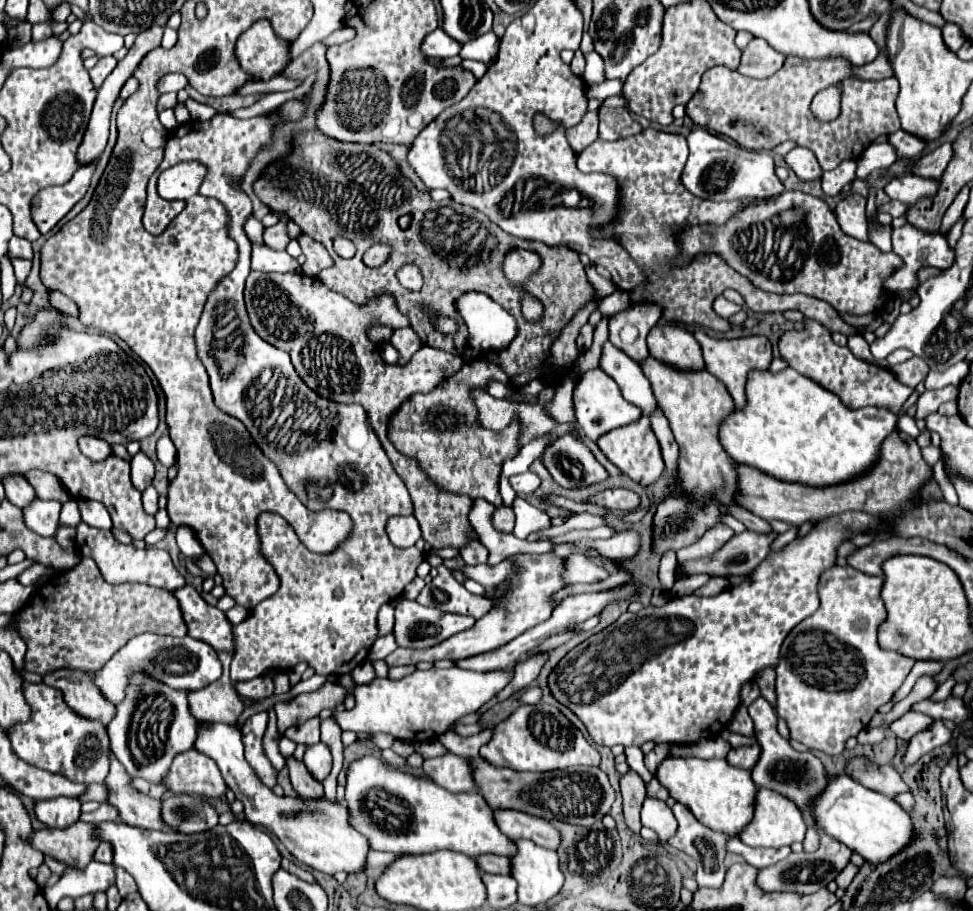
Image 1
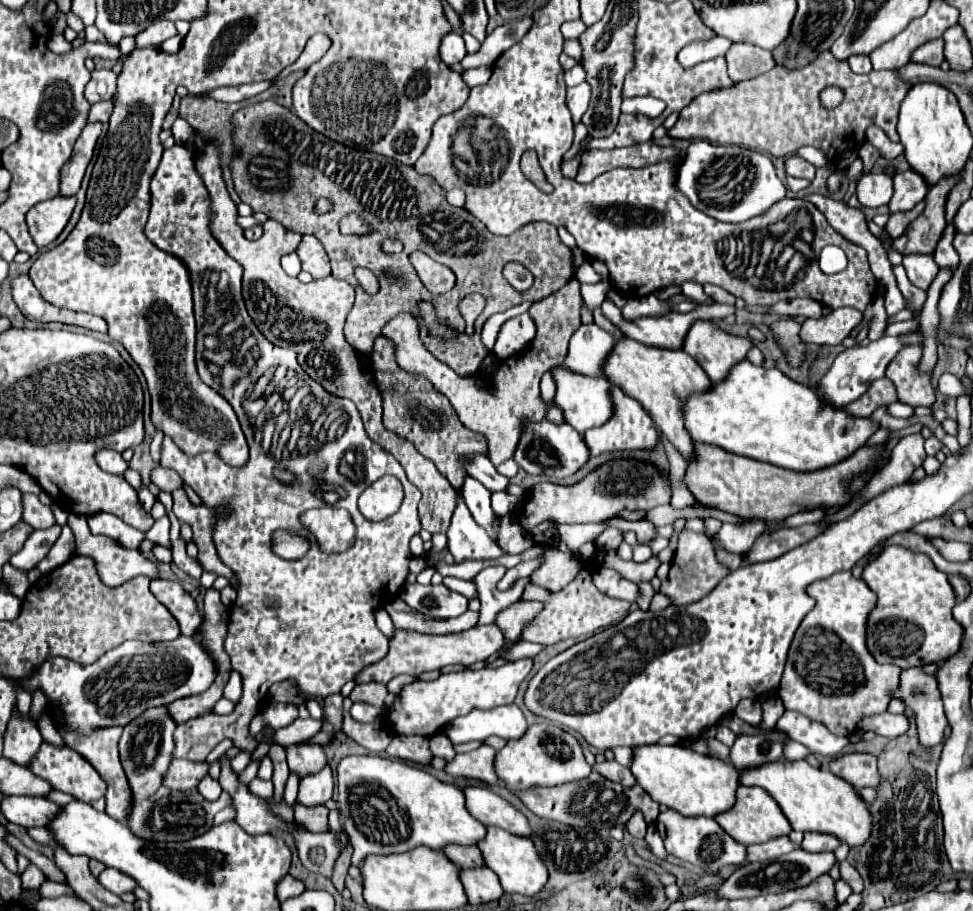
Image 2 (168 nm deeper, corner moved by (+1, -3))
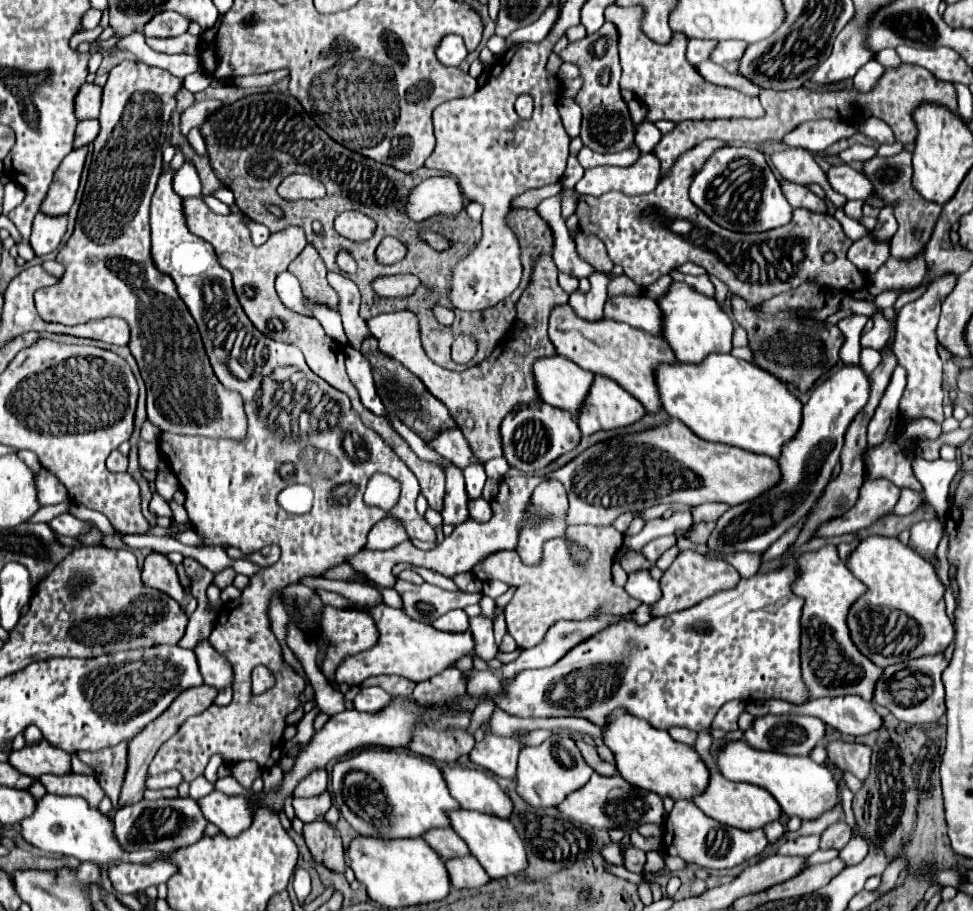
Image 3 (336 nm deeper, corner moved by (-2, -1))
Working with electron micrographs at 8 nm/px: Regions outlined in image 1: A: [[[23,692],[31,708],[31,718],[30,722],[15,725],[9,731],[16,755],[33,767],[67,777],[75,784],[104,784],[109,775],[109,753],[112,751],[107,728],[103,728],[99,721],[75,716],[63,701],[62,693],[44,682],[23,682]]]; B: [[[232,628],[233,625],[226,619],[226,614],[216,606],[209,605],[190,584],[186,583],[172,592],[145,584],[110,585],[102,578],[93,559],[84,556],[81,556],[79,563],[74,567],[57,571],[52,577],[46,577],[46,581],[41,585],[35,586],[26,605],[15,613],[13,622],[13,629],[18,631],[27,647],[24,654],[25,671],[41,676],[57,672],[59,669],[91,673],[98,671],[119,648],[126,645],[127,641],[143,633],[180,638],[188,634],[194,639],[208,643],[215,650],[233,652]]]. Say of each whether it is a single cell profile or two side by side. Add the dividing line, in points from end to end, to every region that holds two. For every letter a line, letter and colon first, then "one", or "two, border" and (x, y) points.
A: one
B: two, border (172, 592), (171, 594), (177, 601), (187, 633)

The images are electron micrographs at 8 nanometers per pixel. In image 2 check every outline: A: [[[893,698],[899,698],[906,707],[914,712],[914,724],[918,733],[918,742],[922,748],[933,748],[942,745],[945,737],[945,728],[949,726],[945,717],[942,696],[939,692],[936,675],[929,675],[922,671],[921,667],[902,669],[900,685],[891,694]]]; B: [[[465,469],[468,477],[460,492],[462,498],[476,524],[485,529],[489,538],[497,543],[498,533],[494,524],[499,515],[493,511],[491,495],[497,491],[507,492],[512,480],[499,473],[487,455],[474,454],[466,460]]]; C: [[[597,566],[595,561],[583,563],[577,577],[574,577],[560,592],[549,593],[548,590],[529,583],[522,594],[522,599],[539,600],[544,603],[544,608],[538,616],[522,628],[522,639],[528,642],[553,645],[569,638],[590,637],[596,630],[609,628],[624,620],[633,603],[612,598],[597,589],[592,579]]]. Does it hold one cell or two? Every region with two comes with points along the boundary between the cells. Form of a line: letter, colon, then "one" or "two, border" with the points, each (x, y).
A: one
B: two, border (468, 477), (472, 476), (493, 492)
C: one

